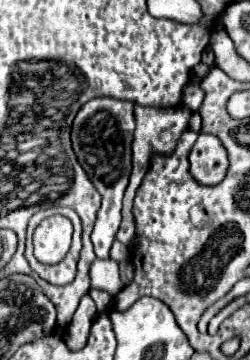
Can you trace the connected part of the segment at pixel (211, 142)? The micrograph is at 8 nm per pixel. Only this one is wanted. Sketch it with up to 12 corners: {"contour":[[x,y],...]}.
{"contour":[[200,133],[190,153],[190,175],[218,185],[228,169],[220,139]]}

